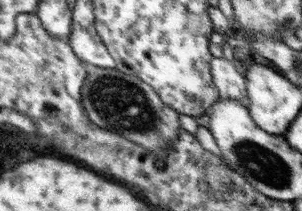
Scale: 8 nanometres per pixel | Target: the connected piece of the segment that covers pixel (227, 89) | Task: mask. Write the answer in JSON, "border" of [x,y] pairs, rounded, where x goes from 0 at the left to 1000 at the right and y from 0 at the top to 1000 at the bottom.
{"border":[[[705,275],[699,341],[705,393],[725,422],[732,474],[781,469],[811,507],[825,498],[821,431],[811,431],[811,365],[785,346],[772,299],[745,289],[742,275]]]}

